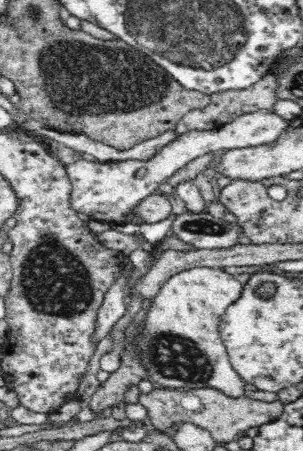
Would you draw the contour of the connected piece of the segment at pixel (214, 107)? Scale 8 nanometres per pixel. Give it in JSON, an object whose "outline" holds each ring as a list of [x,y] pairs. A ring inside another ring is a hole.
{"outline":[[[272,74],[262,76],[256,83],[250,87],[240,89],[229,89],[210,94],[210,101],[206,107],[195,109],[188,112],[177,122],[177,136],[193,129],[211,130],[219,128],[243,114],[251,114],[257,111],[271,111],[273,103],[276,101],[274,90],[276,89],[276,77]]]}

